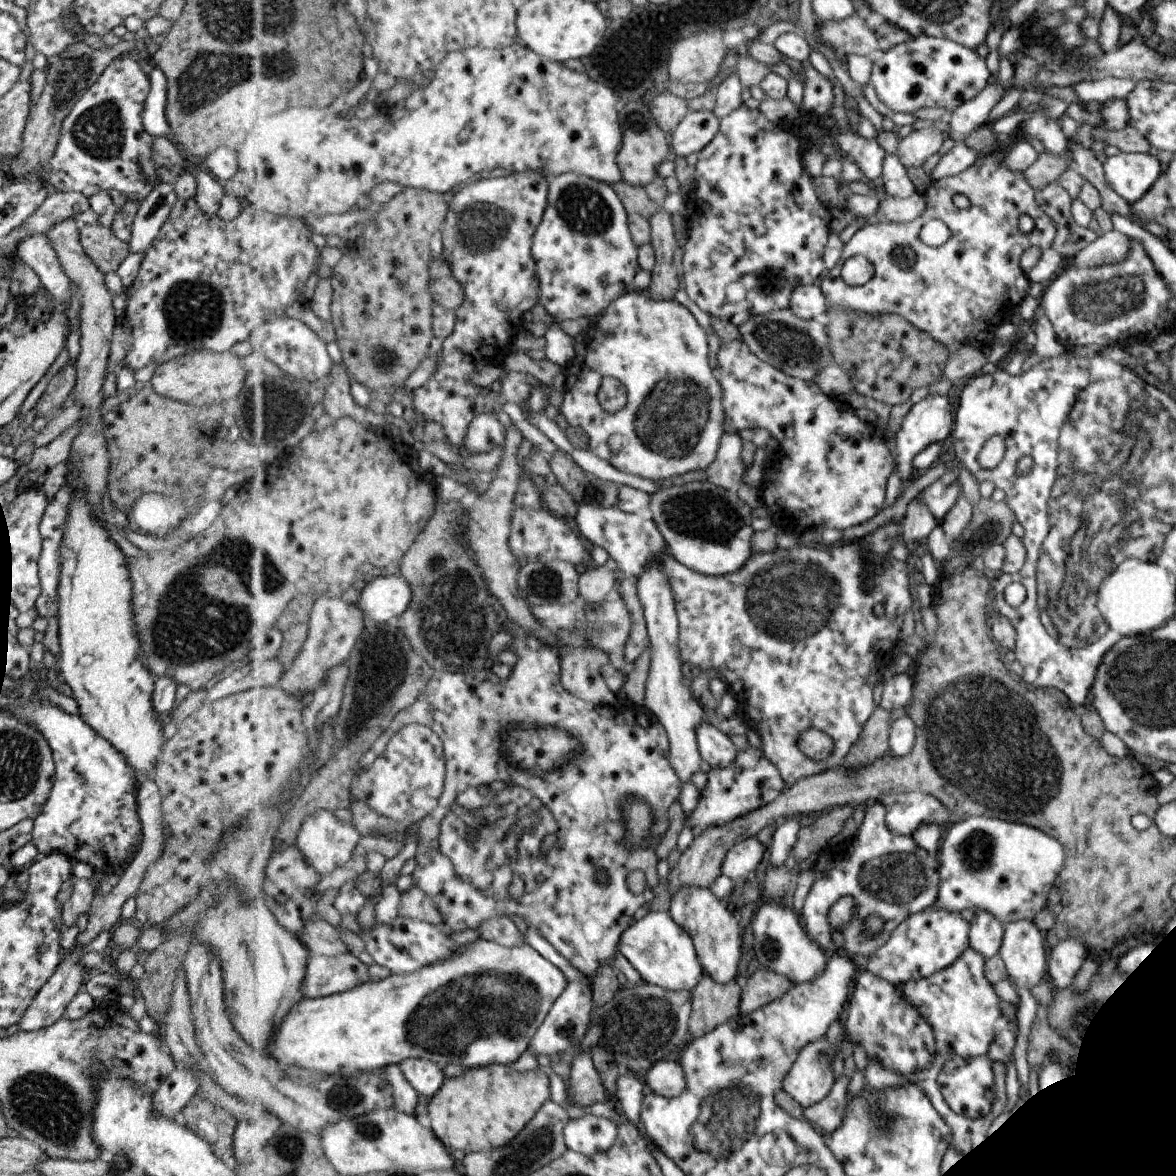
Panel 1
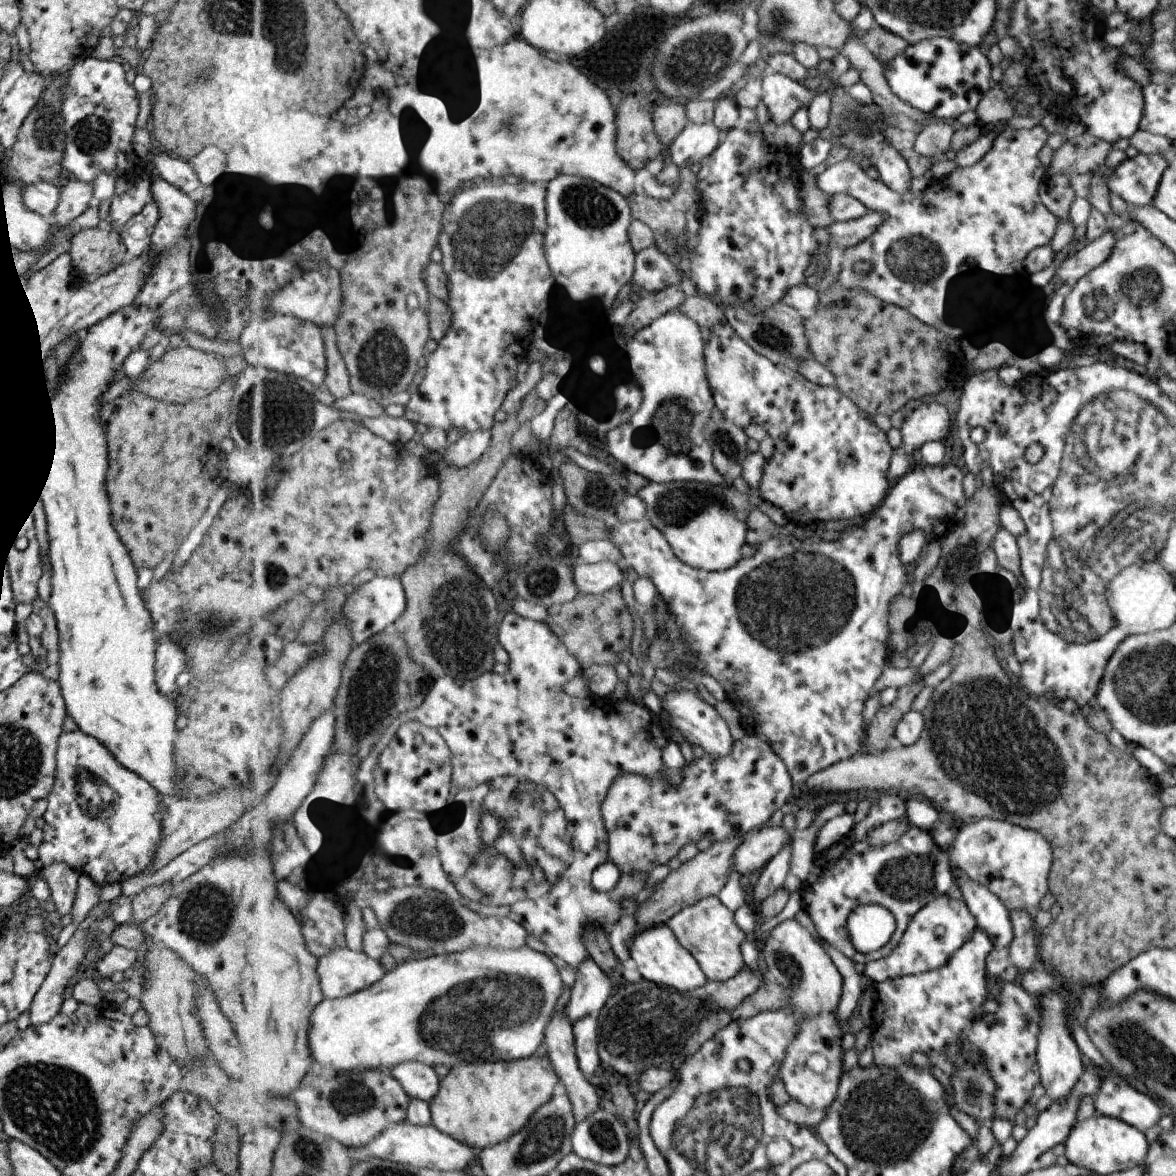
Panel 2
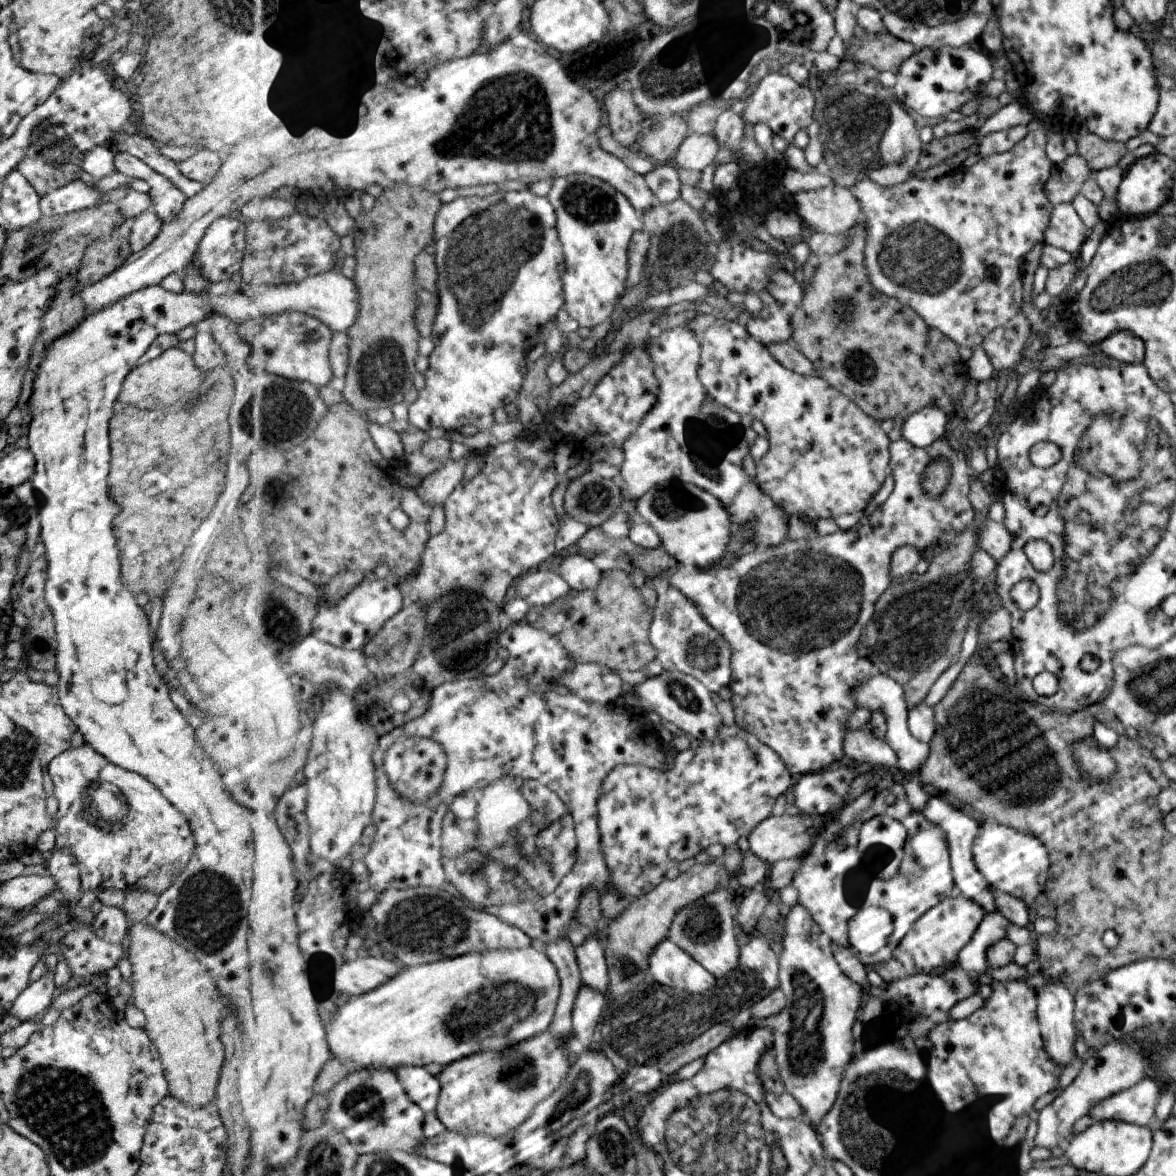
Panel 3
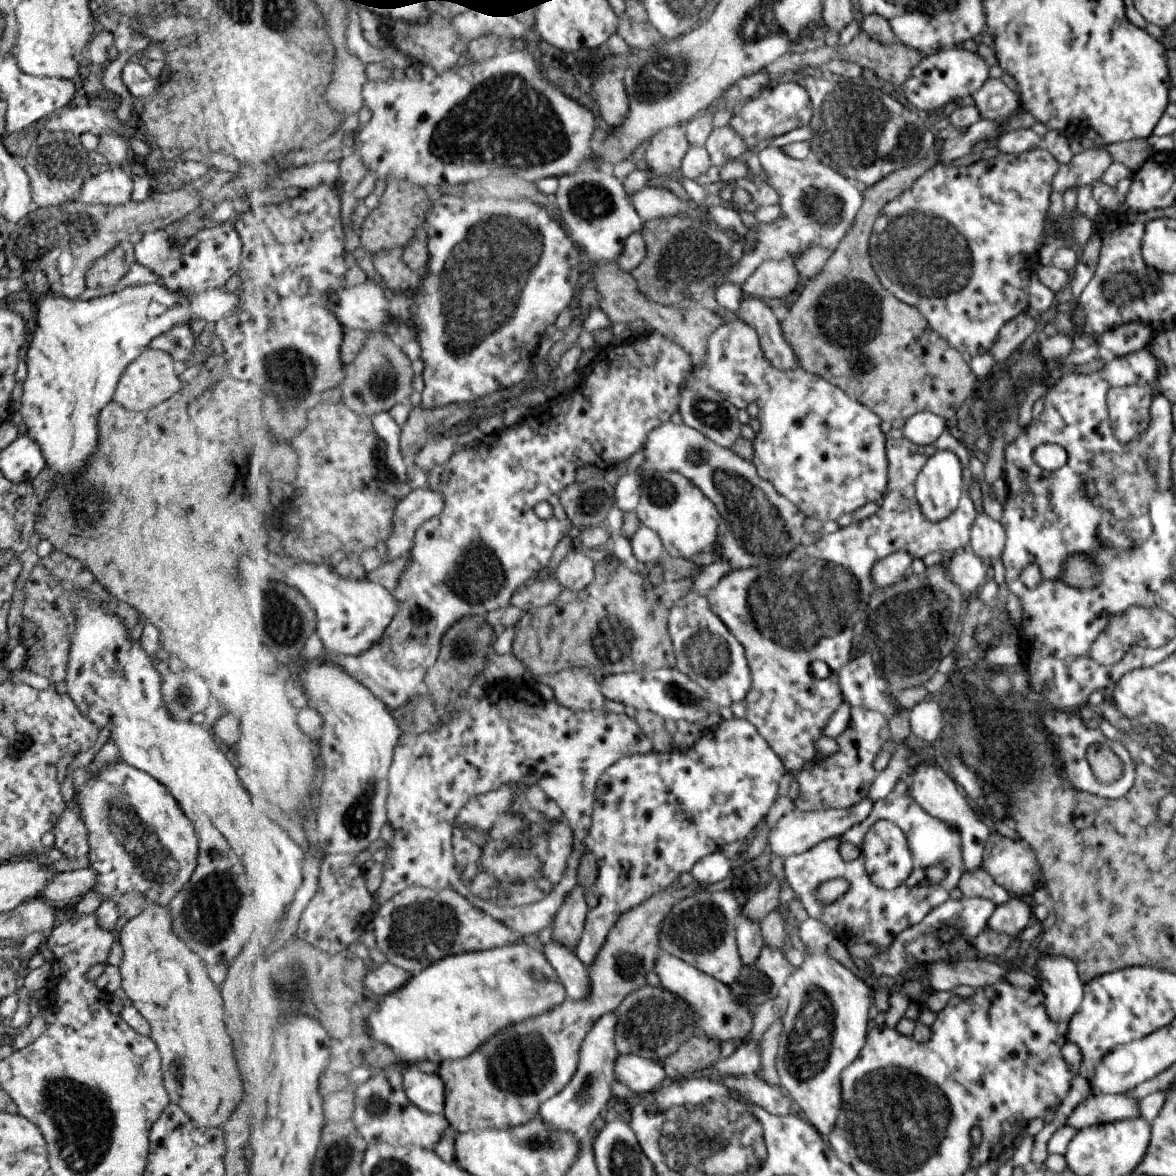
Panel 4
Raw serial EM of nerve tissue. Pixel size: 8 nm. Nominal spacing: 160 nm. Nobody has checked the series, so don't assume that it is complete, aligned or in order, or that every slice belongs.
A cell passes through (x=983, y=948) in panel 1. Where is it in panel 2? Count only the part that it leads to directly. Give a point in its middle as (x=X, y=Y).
(x=991, y=914)

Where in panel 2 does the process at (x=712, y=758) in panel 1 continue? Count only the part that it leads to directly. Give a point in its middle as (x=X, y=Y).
(x=703, y=726)

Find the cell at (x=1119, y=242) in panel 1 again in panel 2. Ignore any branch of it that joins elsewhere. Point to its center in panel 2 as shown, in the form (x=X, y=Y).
(x=1091, y=255)

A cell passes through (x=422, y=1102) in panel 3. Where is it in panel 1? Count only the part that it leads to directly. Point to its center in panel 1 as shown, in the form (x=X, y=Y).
(x=429, y=1079)

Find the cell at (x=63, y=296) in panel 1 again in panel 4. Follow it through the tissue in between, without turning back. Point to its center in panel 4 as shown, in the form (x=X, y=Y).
(x=2, y=177)

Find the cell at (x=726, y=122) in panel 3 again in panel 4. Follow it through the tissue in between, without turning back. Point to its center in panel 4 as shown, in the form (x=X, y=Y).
(x=726, y=144)

